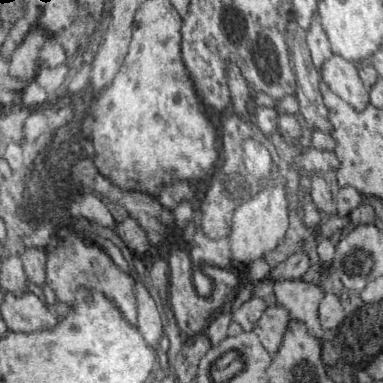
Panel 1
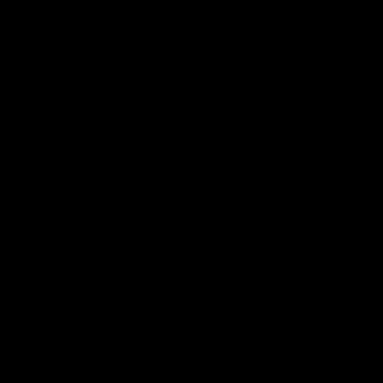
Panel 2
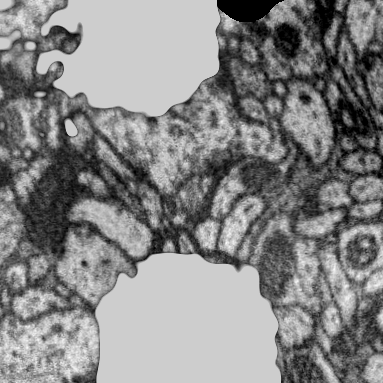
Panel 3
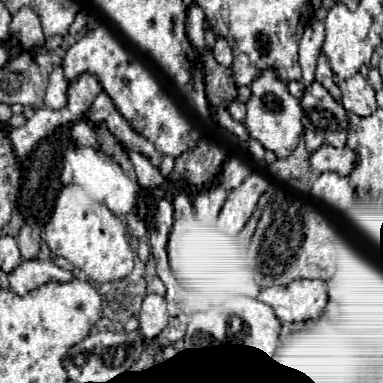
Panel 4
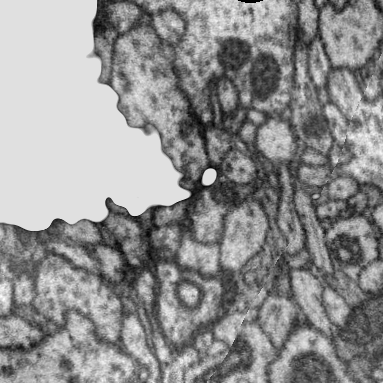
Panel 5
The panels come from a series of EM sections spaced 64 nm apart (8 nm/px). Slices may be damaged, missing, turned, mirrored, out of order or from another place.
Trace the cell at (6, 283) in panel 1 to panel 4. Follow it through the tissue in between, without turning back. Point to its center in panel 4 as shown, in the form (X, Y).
(9, 256)

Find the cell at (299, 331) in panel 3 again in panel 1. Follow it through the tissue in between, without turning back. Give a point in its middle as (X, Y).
(271, 328)

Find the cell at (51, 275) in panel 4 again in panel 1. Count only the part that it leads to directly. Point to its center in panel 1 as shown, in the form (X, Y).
(27, 313)

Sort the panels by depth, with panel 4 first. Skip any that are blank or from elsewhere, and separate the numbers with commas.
4, 3, 5, 1

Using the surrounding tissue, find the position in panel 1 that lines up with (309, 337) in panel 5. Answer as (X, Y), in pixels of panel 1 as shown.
(302, 345)

